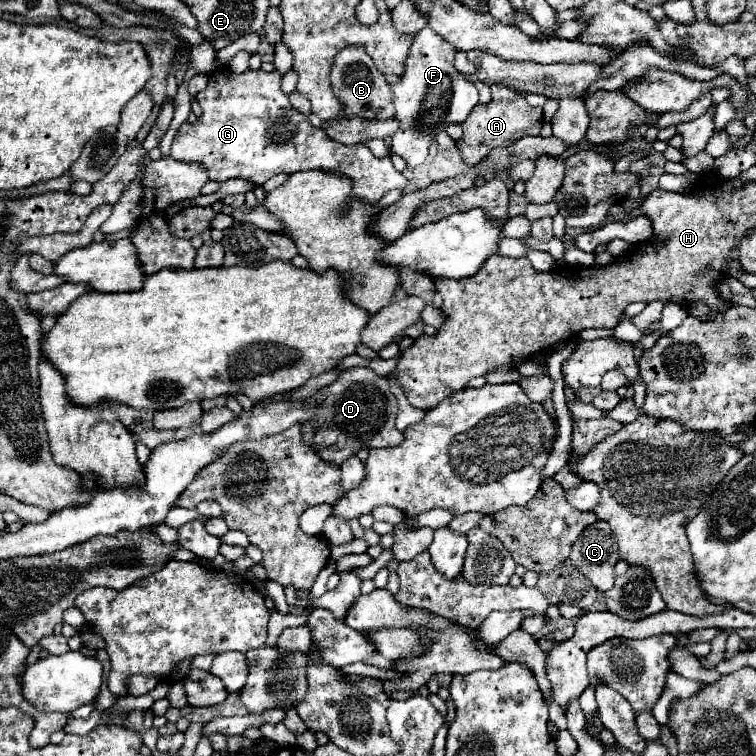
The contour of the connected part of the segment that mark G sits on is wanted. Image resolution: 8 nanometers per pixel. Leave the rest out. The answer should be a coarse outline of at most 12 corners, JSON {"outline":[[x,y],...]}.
{"outline":[[218,69],[172,155],[212,181],[322,169],[376,203],[408,179],[294,111],[276,71]]}

